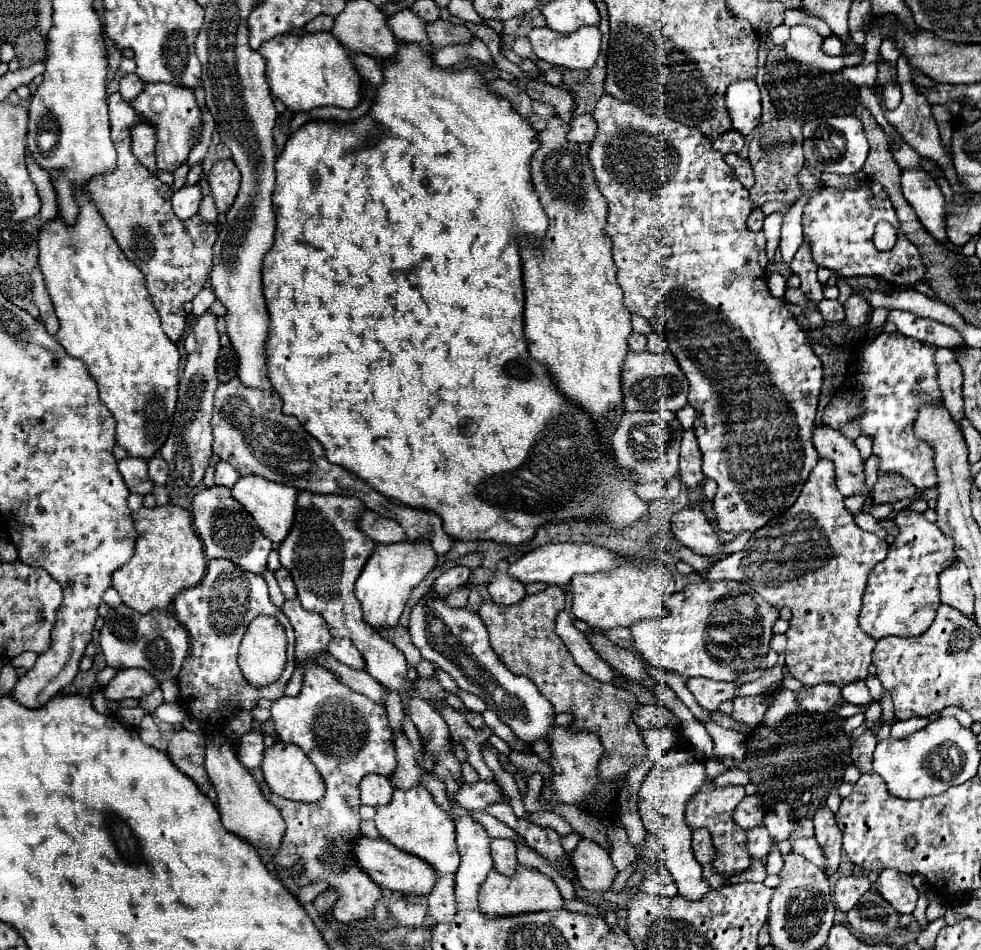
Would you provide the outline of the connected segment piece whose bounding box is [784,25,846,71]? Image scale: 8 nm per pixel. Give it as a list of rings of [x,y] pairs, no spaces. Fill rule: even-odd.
[[[796,25],[790,29],[790,39],[786,41],[784,49],[788,57],[796,63],[818,67],[824,71],[840,71],[844,69],[844,59],[840,57],[830,57],[822,51],[822,35],[810,27]]]

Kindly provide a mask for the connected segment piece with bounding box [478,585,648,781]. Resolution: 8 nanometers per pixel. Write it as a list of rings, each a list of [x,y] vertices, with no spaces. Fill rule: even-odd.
[[[552,585],[546,591],[526,595],[520,603],[508,607],[486,601],[480,605],[478,615],[482,617],[490,633],[494,653],[514,675],[530,677],[540,693],[554,705],[556,713],[574,713],[570,729],[596,731],[606,749],[606,757],[600,763],[600,777],[606,781],[616,781],[632,767],[636,767],[648,749],[642,741],[638,725],[630,717],[638,701],[632,693],[624,689],[592,681],[592,677],[582,673],[582,669],[572,661],[566,645],[554,631],[556,617],[562,611],[562,595],[564,591]]]

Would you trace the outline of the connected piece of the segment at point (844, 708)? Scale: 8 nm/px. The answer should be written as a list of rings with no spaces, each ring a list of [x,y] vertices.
[[[830,683],[820,685],[802,685],[802,689],[796,691],[796,703],[802,711],[808,713],[836,713],[842,719],[848,719],[856,713],[864,713],[864,707],[850,705],[840,699],[840,687]]]

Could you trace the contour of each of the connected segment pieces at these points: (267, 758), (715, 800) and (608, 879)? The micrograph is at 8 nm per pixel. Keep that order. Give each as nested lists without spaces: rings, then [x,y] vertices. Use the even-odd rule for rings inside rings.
[[[274,743],[274,747],[264,751],[264,763],[262,763],[262,771],[266,777],[268,787],[272,789],[272,793],[282,795],[290,801],[302,801],[302,803],[318,803],[324,793],[326,793],[326,785],[322,775],[318,773],[318,769],[314,767],[312,761],[308,761],[306,753],[292,745],[292,743]]]
[[[706,779],[704,789],[700,789],[700,793],[696,793],[696,797],[692,801],[688,801],[688,805],[686,805],[688,827],[692,831],[696,831],[700,827],[710,831],[714,847],[716,847],[714,867],[728,877],[738,875],[750,867],[748,853],[744,853],[744,829],[732,821],[732,813],[742,799],[744,799],[744,787],[732,787],[732,785],[730,787],[714,787],[714,783]]]
[[[582,839],[578,849],[572,853],[572,863],[576,865],[578,883],[588,891],[606,893],[612,889],[612,883],[618,875],[616,867],[610,861],[606,849],[590,839]]]

